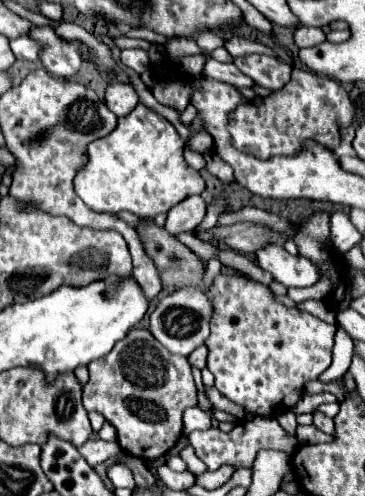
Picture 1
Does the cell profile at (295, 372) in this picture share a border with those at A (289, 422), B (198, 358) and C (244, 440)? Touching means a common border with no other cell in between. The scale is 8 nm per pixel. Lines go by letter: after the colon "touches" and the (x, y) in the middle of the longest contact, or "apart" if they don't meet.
A: touches (283, 412)
B: touches (206, 355)
C: touches (264, 416)

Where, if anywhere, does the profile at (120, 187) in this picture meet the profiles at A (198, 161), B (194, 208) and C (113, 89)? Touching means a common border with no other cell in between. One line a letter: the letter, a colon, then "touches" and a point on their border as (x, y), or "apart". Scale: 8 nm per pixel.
A: touches (186, 162)
B: touches (181, 201)
C: touches (129, 112)

